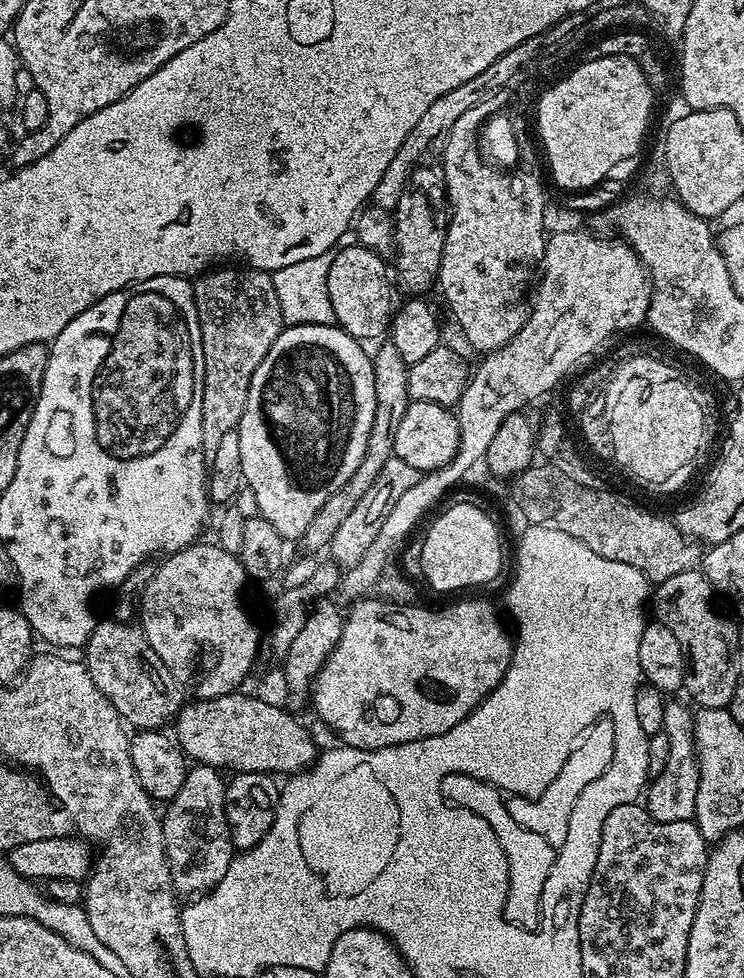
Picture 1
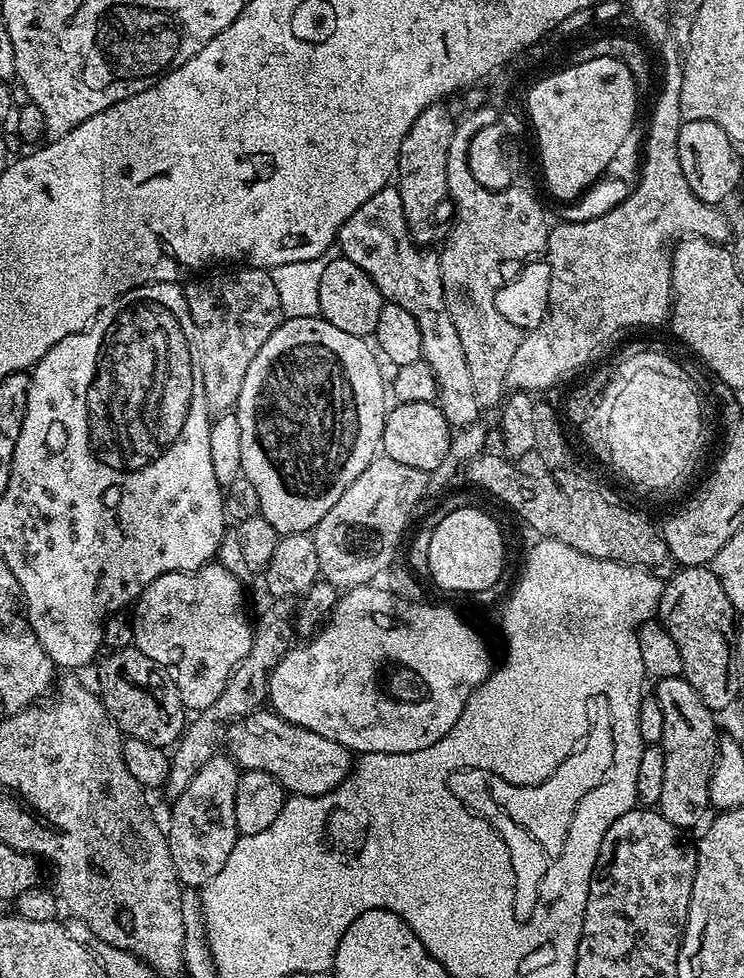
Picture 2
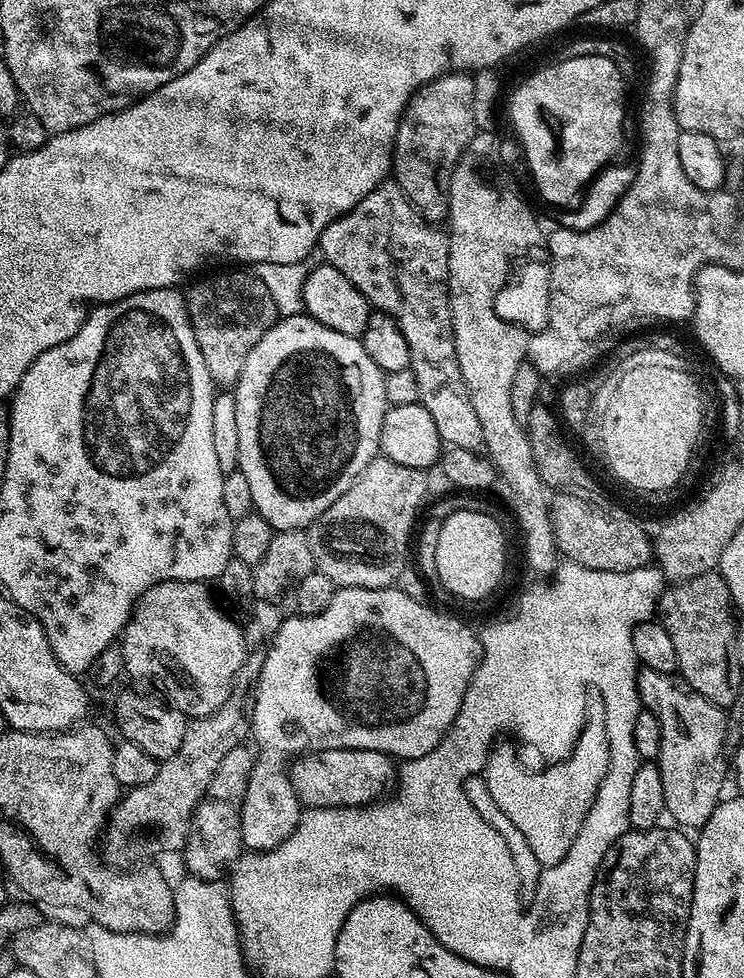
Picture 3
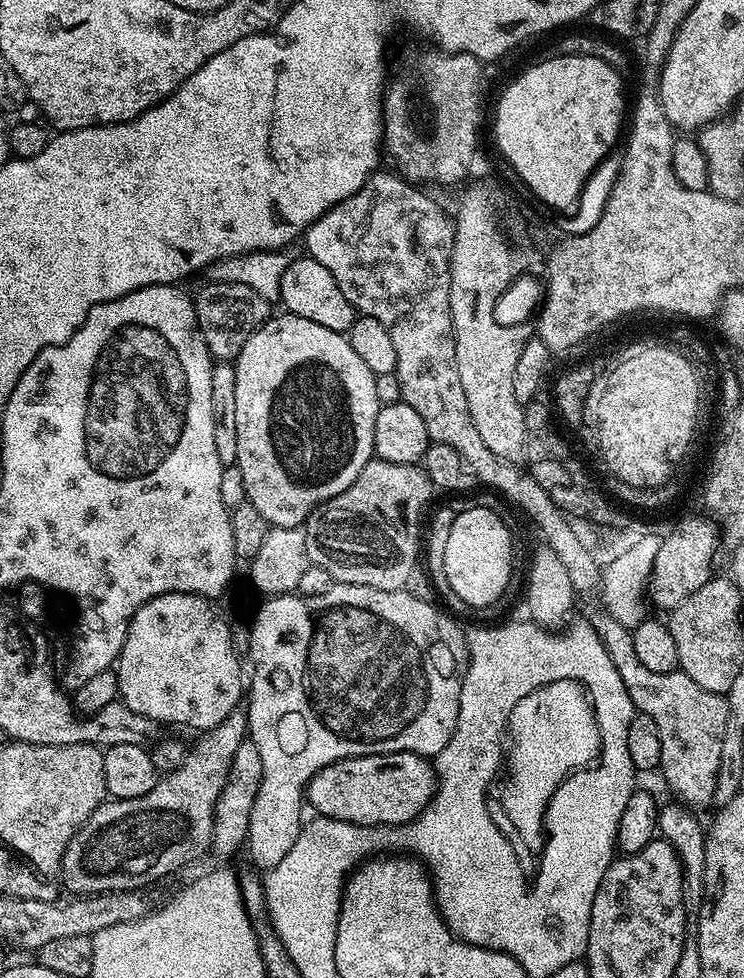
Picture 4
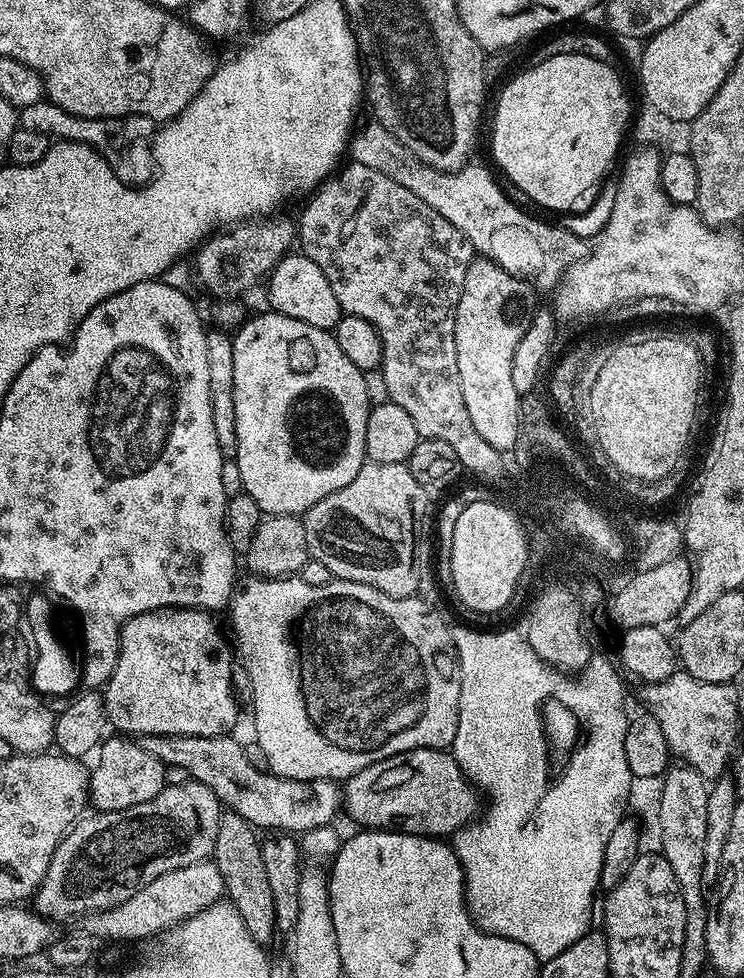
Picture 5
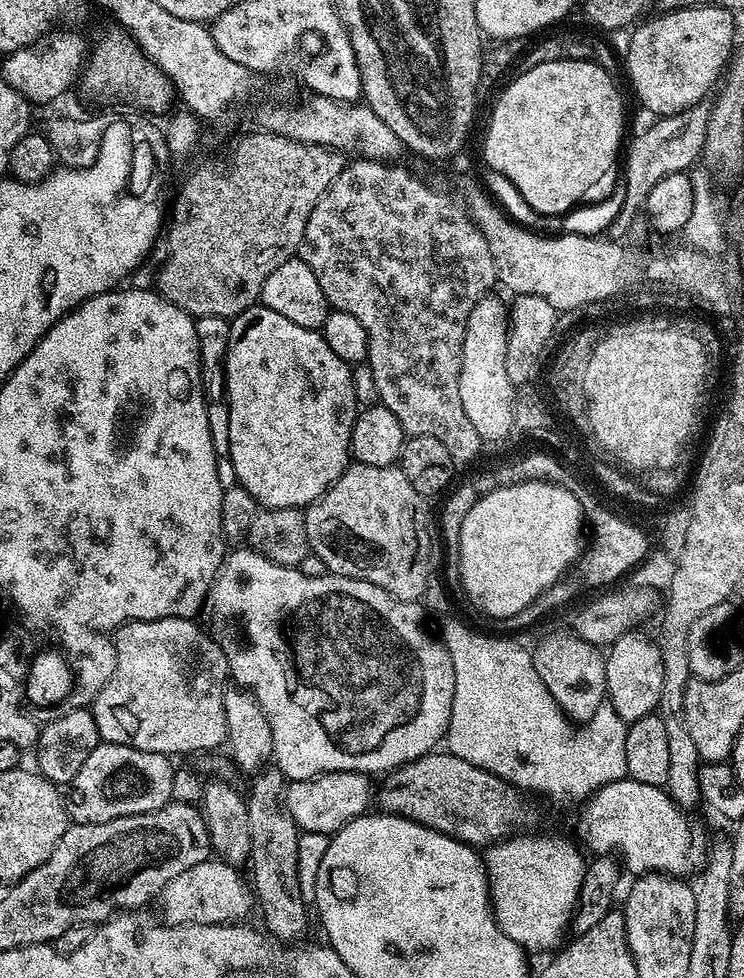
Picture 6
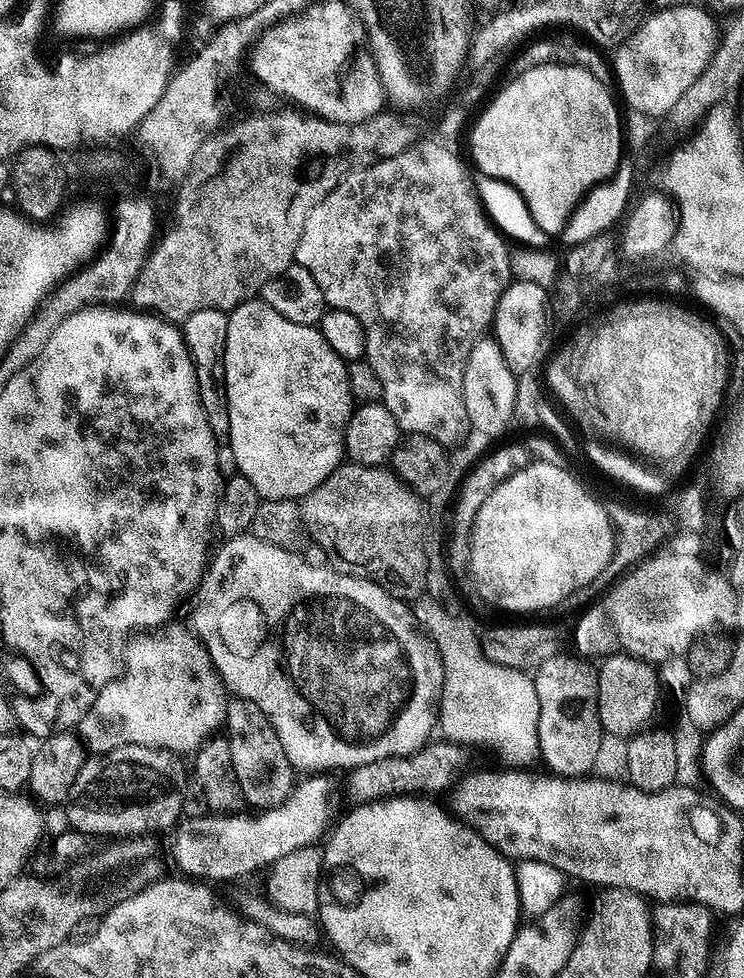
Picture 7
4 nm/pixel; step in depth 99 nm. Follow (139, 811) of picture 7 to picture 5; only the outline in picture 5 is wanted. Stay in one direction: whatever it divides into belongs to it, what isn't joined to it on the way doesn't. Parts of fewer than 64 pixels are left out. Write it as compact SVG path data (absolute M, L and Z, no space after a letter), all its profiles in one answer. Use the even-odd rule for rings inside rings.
M116 734L105 739L95 753L96 765L88 773L88 799L97 812L126 810L138 806L138 802L150 802L164 787L165 765L152 752L145 750L143 743Z

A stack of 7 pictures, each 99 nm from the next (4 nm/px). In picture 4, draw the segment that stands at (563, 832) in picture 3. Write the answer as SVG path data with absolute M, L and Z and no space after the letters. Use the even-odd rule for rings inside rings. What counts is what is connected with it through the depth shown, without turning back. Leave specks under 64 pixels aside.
M552 684L552 688L544 688L544 692L536 692L536 696L528 696L528 700L524 700L524 704L532 704L532 712L528 712L528 716L524 716L524 704L516 704L516 712L512 712L512 728L516 728L516 732L512 732L512 738L506 742L508 781L504 784L504 796L501 795L499 801L506 814L510 814L510 822L514 822L518 834L522 834L522 842L530 846L533 854L544 849L544 822L549 802L556 795L558 786L565 783L575 770L595 763L600 755L601 736L595 710L592 704L584 704L585 696L580 696L580 688L576 688L576 684ZM524 720L532 720L532 728L524 728Z

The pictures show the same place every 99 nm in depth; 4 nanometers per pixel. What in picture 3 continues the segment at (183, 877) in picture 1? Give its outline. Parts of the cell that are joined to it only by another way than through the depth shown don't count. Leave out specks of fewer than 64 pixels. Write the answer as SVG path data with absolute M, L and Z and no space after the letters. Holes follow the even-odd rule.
M247 745L233 748L225 755L218 771L214 774L211 787L192 816L191 831L182 849L186 864L185 871L199 880L220 880L229 868L239 860L244 847L241 842L241 804L246 796L250 771L253 770L255 755Z

